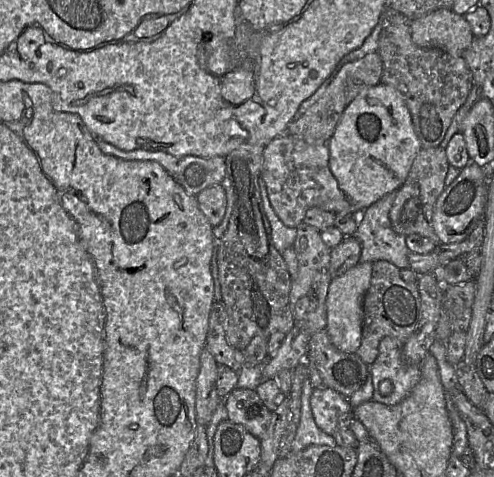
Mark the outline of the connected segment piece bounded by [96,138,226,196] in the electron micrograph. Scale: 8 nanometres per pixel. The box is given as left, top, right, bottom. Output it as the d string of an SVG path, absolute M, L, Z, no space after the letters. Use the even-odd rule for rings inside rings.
M96 138L96 143L103 153L120 159L158 162L190 195L196 196L206 187L221 184L226 176L225 158L222 156L203 158L187 155L177 158L164 151L121 150L100 138Z

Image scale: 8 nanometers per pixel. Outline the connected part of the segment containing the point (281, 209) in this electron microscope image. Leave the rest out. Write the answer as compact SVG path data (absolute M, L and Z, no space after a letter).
M293 136L273 139L264 149L260 176L266 184L270 203L283 224L297 227L310 208L335 214L356 214L354 206L338 187L329 167L329 144L311 145Z

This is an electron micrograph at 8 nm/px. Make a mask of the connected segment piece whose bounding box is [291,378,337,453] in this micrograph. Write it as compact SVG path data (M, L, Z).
M307 378L302 386L300 422L291 446L293 453L312 445L331 447L337 445L334 436L325 433L316 425L310 404L313 390L311 380Z

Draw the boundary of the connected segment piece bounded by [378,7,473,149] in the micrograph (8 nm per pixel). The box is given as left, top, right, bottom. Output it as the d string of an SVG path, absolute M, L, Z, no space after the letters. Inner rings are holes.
M387 7L383 11L383 25L378 53L383 61L383 84L395 87L402 95L410 111L413 127L423 149L439 147L457 111L466 102L473 87L473 75L461 56L452 56L440 48L422 48L411 37L411 19Z

